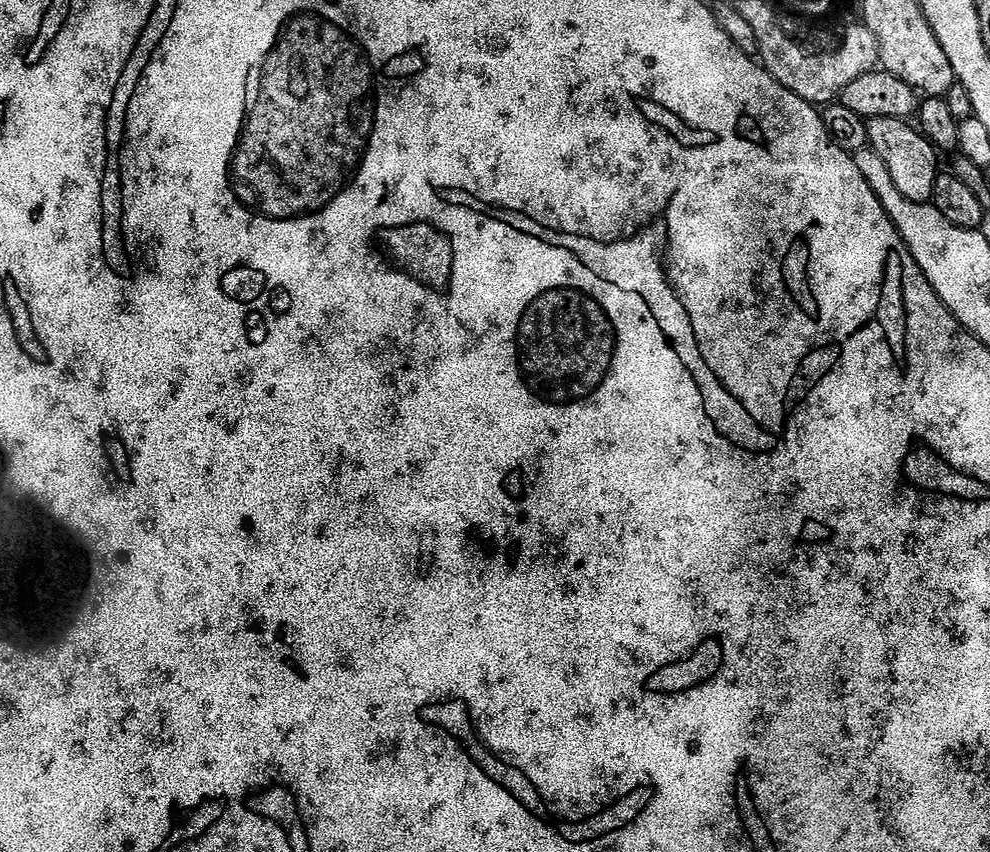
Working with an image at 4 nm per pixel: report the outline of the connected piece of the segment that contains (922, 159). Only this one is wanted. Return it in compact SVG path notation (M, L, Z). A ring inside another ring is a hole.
M895 116L868 120L868 143L872 151L878 154L878 158L886 162L886 170L890 170L890 178L894 186L898 186L900 193L910 198L910 202L927 204L934 194L934 182L938 175L936 169L938 149L925 138L923 132L913 125L912 128L904 118Z

